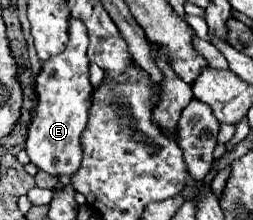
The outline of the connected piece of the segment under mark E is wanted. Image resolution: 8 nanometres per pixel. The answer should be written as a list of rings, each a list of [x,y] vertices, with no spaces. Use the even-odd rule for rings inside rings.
[[[70,17],[70,41],[64,53],[50,57],[42,65],[40,75],[36,77],[36,91],[38,91],[38,111],[36,119],[28,129],[26,139],[26,153],[30,161],[44,169],[50,175],[74,175],[80,167],[82,149],[80,149],[80,135],[88,121],[88,107],[90,107],[90,81],[88,81],[88,29],[82,19]]]

